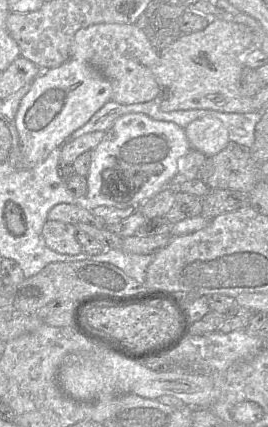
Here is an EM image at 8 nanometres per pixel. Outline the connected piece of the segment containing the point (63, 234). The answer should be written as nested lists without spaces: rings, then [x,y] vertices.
[[[47,220],[42,229],[42,236],[47,247],[57,253],[76,255],[83,252],[75,225]]]

